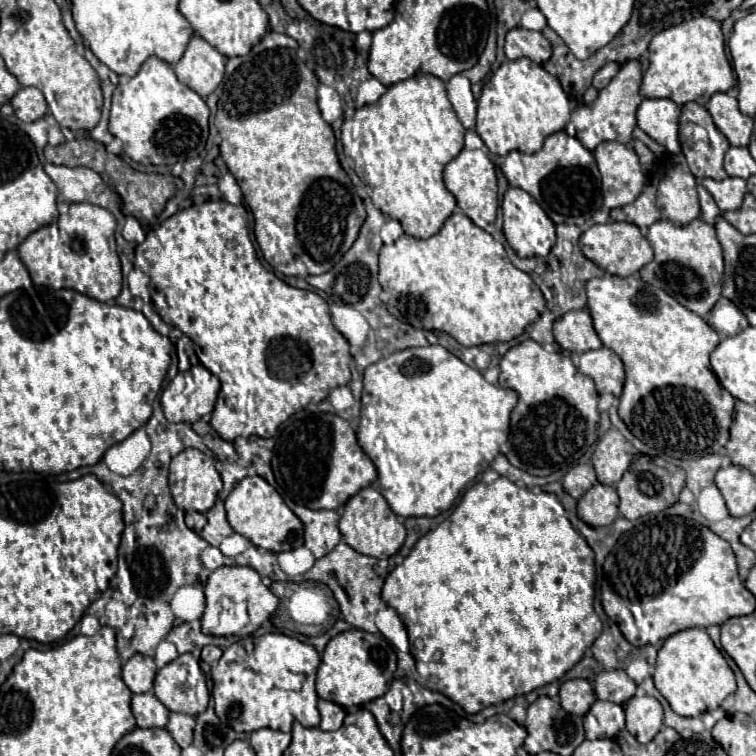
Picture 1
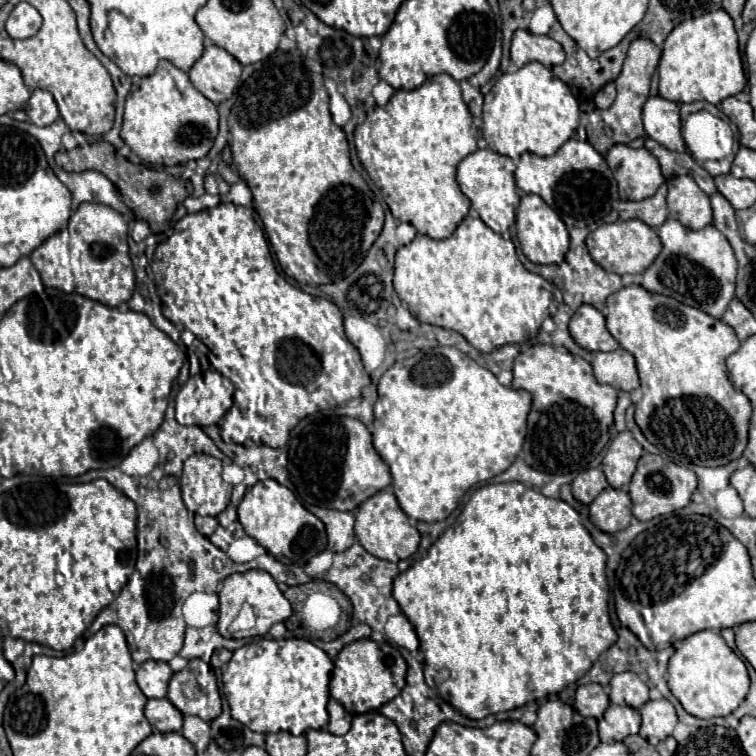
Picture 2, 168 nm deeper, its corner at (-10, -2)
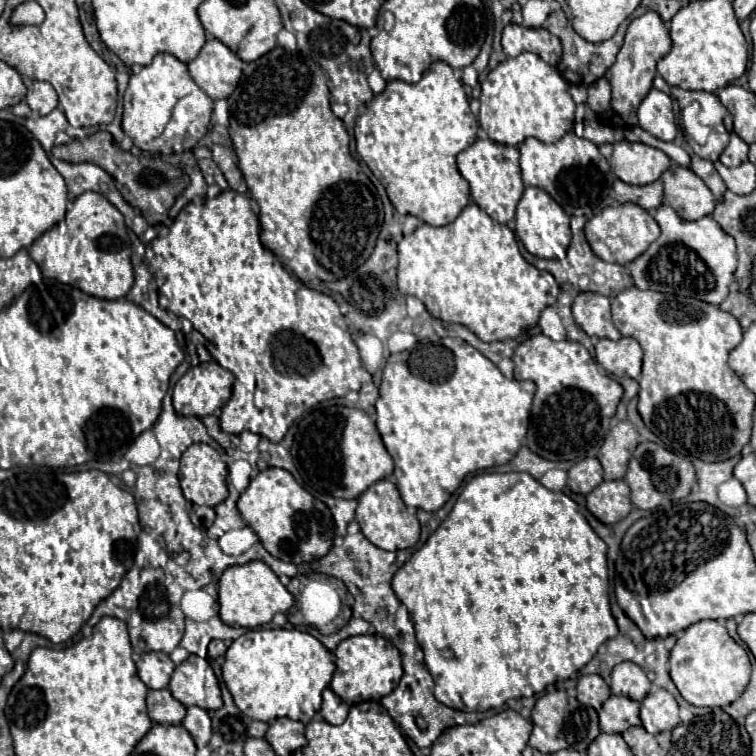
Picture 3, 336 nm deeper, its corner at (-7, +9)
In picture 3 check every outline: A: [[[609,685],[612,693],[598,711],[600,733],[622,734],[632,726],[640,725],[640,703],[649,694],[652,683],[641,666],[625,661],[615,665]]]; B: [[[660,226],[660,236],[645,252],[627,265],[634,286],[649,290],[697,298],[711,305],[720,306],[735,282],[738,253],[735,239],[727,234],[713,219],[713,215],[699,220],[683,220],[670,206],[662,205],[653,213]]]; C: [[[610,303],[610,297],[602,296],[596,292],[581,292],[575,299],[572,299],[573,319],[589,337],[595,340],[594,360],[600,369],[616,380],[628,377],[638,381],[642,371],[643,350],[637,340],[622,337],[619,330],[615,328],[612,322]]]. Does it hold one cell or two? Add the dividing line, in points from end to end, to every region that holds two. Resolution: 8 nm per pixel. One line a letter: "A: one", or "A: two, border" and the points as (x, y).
A: two, border (611, 693), (625, 695), (639, 703)
B: one
C: two, border (622, 337), (615, 340), (601, 337), (595, 340)

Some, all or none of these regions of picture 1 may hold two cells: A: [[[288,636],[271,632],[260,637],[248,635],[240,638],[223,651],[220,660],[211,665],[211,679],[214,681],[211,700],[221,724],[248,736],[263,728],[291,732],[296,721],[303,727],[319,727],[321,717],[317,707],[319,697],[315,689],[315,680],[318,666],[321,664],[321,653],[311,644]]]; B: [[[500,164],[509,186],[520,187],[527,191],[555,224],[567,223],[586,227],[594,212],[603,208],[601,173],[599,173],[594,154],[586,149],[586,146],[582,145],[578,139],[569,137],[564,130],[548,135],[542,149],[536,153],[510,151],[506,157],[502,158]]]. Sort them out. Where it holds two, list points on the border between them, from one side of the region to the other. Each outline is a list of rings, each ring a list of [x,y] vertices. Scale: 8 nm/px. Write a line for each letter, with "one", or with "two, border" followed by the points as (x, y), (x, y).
A: one
B: one

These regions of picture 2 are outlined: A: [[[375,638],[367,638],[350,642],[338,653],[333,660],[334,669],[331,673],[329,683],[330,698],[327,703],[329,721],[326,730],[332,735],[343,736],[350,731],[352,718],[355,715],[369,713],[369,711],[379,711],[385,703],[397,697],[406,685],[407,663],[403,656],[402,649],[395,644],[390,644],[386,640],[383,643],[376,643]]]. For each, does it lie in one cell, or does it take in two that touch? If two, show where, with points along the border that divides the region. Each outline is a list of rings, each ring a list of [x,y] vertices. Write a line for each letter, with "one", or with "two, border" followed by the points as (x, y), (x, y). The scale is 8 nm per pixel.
A: two, border (331, 698), (334, 698), (352, 716)

